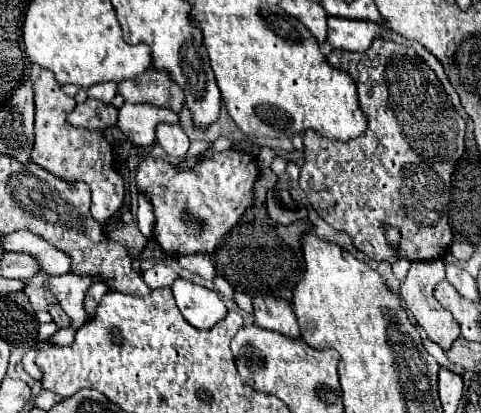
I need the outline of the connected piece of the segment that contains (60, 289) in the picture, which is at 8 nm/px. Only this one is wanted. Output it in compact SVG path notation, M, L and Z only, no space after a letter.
M64 274L64 276L50 276L46 280L48 292L56 298L56 302L64 308L64 312L72 318L74 330L78 330L87 321L84 309L84 294L98 278L90 276L76 276L76 274Z

